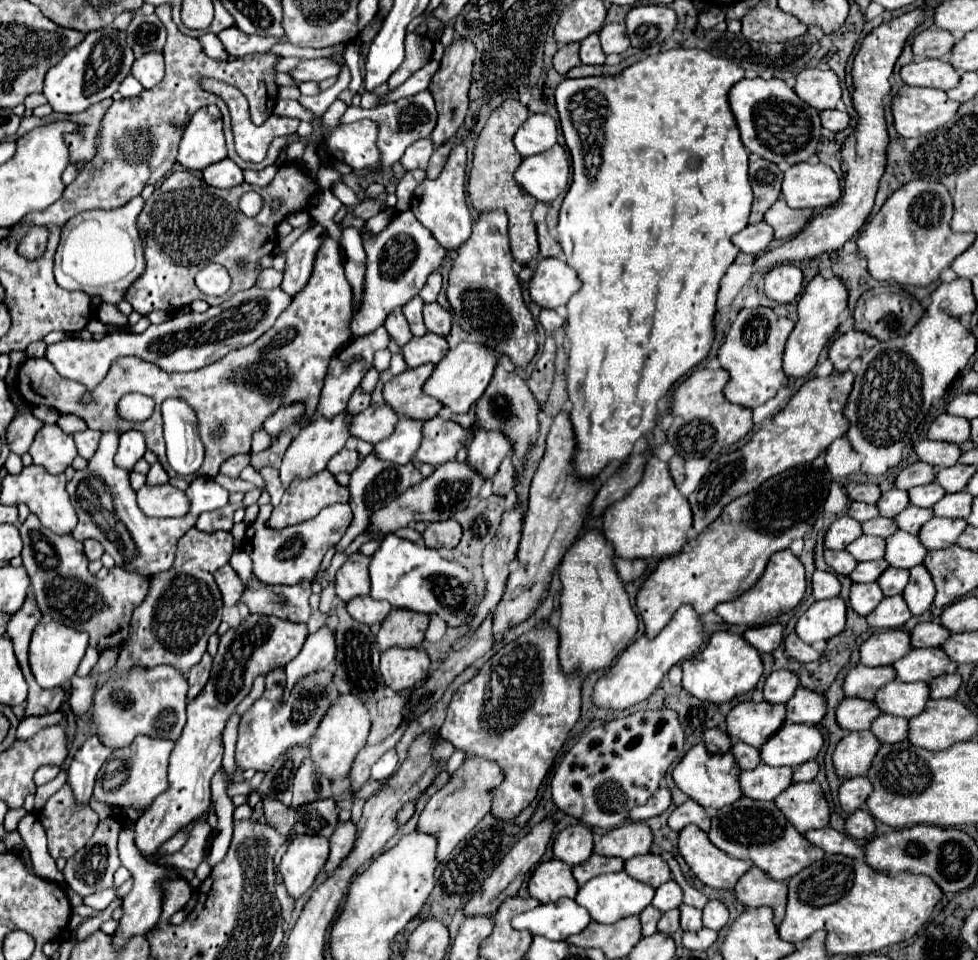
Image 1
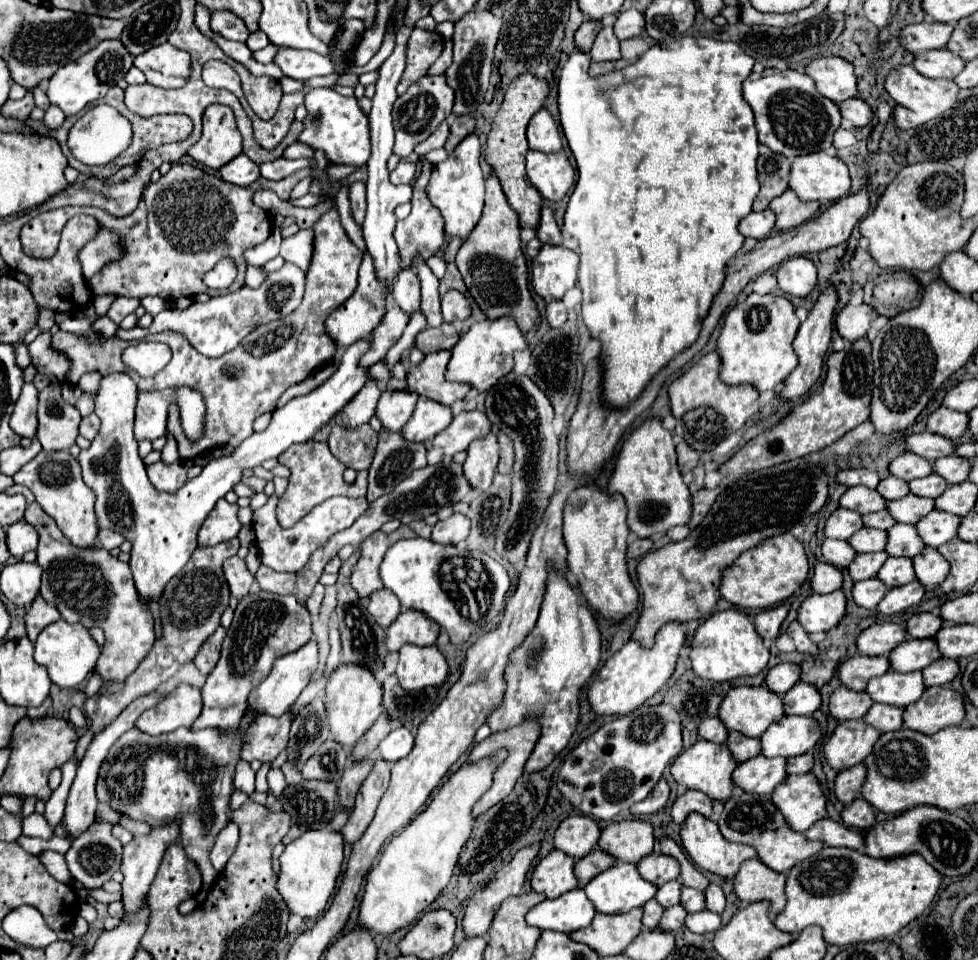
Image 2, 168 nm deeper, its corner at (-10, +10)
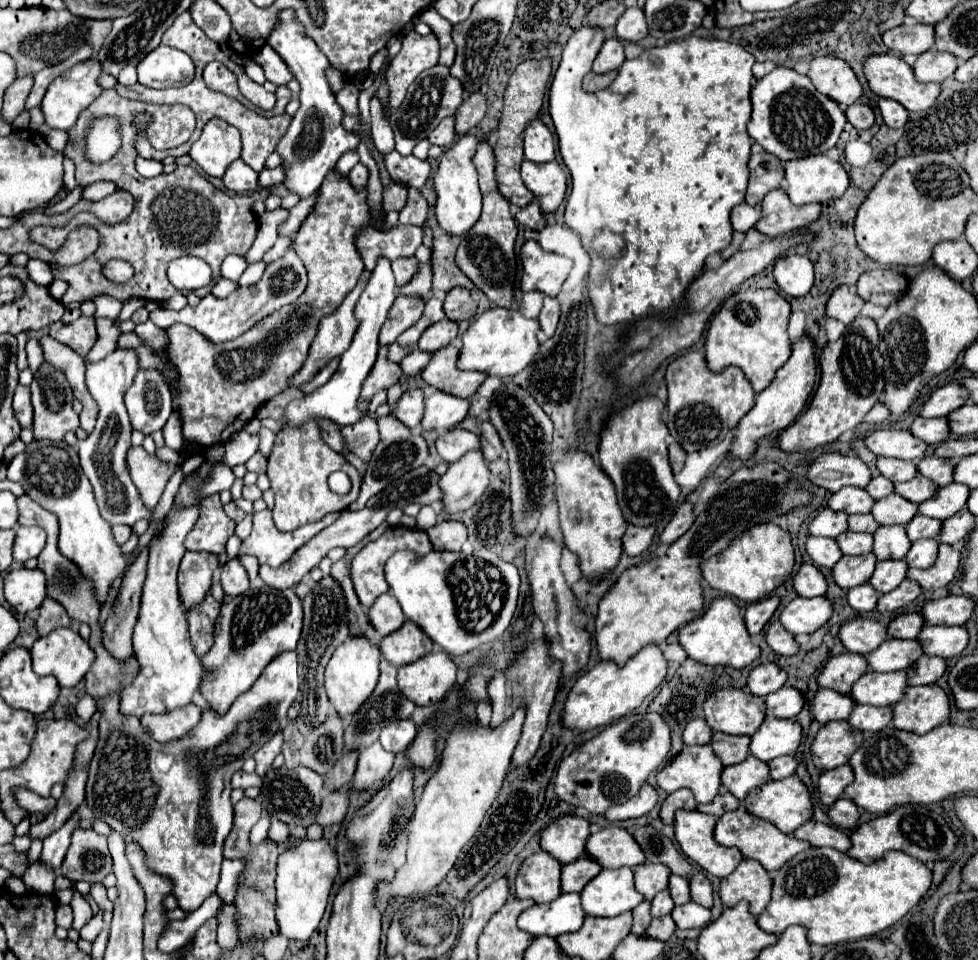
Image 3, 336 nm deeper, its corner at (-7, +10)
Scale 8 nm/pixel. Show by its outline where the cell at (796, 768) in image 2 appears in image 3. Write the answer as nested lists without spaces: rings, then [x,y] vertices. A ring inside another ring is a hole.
[[[780,756],[780,758],[774,758],[770,762],[770,778],[772,780],[782,780],[782,778],[788,778],[796,772],[798,768],[798,760],[794,756]]]

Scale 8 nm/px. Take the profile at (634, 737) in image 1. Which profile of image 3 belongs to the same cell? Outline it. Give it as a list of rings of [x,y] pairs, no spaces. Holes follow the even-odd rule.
[[[658,712],[628,714],[606,726],[558,764],[554,790],[560,800],[572,806],[582,806],[590,814],[604,814],[610,806],[624,804],[636,796],[648,776],[664,762],[670,744],[670,728]]]

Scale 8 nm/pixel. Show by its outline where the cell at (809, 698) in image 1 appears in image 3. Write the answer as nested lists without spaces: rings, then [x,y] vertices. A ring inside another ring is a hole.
[[[782,686],[778,692],[766,696],[766,714],[776,718],[794,718],[806,704],[804,694],[798,688]]]

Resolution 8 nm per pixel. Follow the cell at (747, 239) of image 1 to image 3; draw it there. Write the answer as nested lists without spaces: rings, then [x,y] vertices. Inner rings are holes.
[[[746,202],[738,204],[732,210],[732,228],[736,232],[748,232],[750,228],[754,228],[754,224],[760,220],[762,216],[762,208],[760,206],[748,206]]]

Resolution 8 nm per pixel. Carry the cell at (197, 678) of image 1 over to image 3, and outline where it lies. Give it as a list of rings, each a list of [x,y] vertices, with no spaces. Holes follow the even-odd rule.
[[[206,596],[204,604],[188,612],[190,638],[192,638],[192,646],[196,648],[196,656],[206,656],[208,650],[212,648],[218,614],[220,614],[220,604],[212,596]]]

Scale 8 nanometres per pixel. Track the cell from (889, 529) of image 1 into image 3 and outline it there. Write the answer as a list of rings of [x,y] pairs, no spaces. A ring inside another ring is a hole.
[[[872,514],[850,516],[848,524],[850,524],[850,530],[854,530],[854,532],[870,532],[870,534],[874,534],[880,528],[880,524],[876,524],[876,520],[874,520]]]

